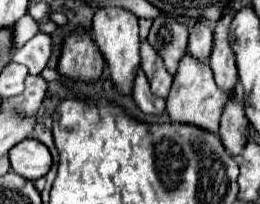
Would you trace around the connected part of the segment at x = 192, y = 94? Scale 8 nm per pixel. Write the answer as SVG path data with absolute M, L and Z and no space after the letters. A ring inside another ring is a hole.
M187 52L179 62L171 92L167 96L169 118L173 122L193 122L195 126L205 126L205 130L217 132L221 110L223 110L225 102L227 102L227 94L215 84L213 70L211 70L209 62L197 60L195 56L191 56L191 52Z

